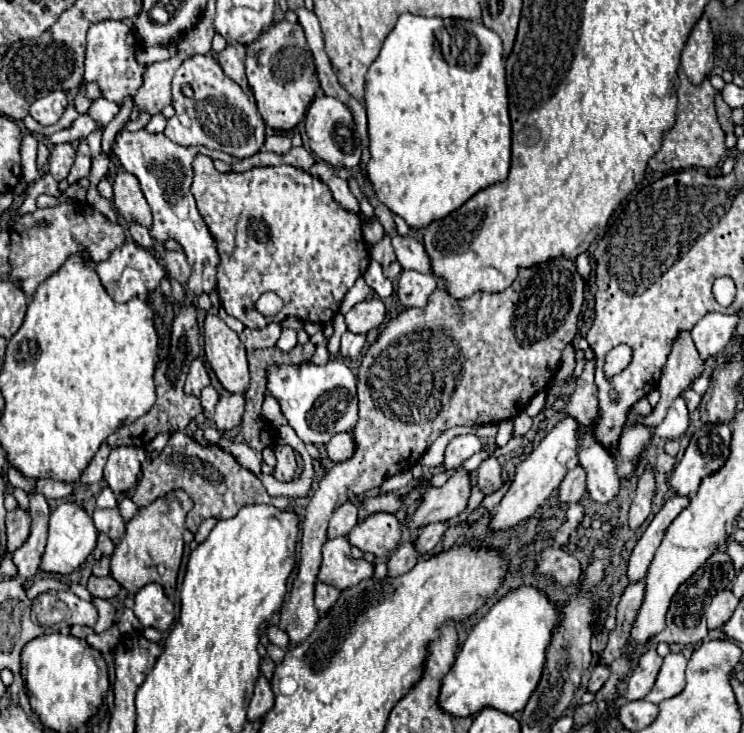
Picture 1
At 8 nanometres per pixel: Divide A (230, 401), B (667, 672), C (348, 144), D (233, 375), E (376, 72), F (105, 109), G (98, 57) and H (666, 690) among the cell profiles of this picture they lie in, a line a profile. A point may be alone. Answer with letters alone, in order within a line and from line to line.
A
B H
C
D
E
F
G

